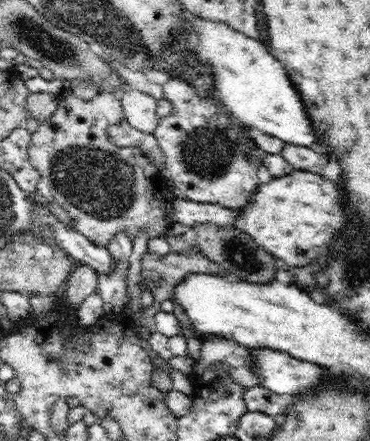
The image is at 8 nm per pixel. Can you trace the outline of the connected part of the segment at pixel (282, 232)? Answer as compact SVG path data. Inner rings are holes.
M292 170L290 175L273 177L268 183L258 183L254 202L248 201L232 223L256 245L269 251L275 259L286 262L288 268L304 267L328 253L330 243L340 231L350 225L344 211L344 195L338 185L306 170Z

